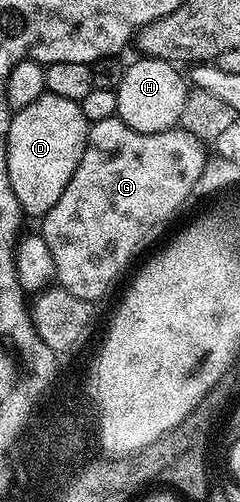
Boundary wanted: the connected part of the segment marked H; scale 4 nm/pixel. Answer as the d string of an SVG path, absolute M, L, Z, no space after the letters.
M136 58L124 69L122 82L116 88L118 110L116 115L130 130L138 130L142 134L158 134L177 127L182 118L182 106L186 106L186 98L190 91L189 81L179 72L177 65L171 60L150 60Z

